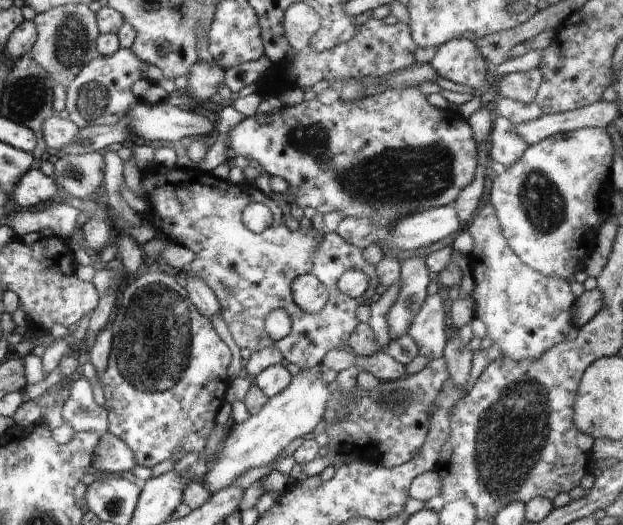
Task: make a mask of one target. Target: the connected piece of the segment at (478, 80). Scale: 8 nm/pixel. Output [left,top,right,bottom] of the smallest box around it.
[430,39,487,90]

